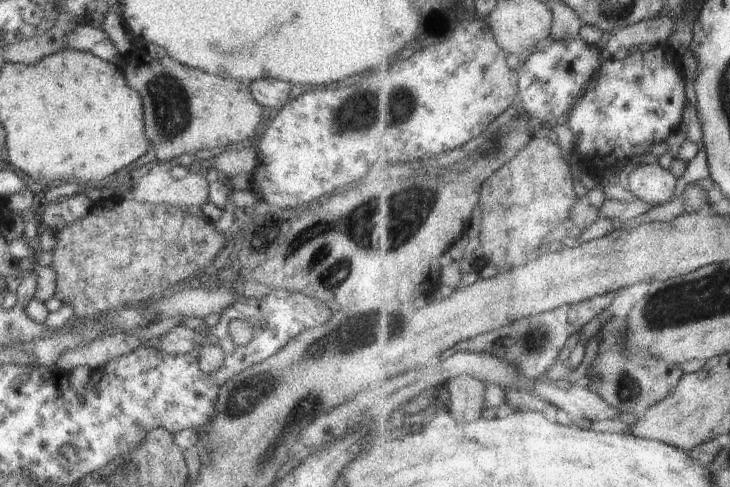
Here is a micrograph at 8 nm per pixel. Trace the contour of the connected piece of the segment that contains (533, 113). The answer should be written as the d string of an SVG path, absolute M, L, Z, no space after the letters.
M582 38L566 42L550 41L530 52L526 63L518 70L520 78L521 108L539 124L555 124L565 121L581 100L588 84L603 68L607 57L597 44L588 44Z

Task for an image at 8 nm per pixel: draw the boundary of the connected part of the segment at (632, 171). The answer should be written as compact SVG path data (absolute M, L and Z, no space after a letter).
M659 163L628 168L629 189L634 196L653 206L672 202L678 178Z

